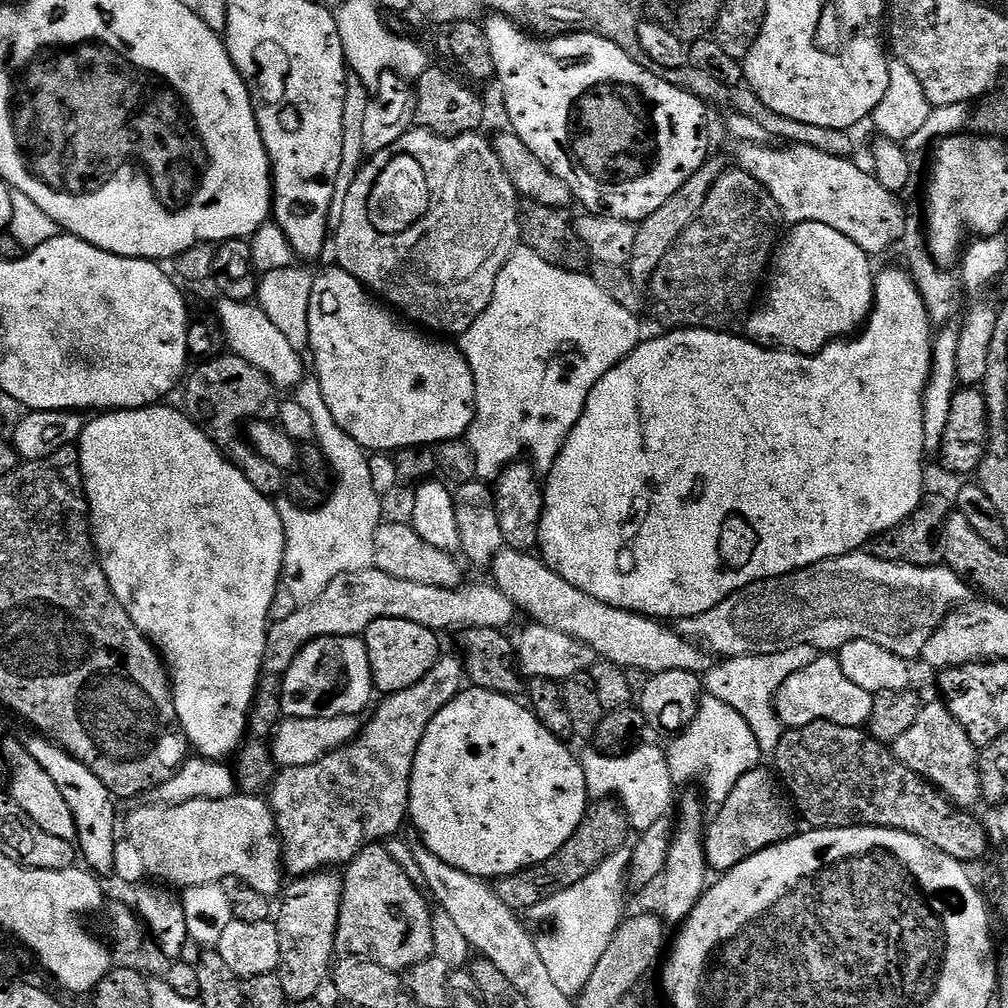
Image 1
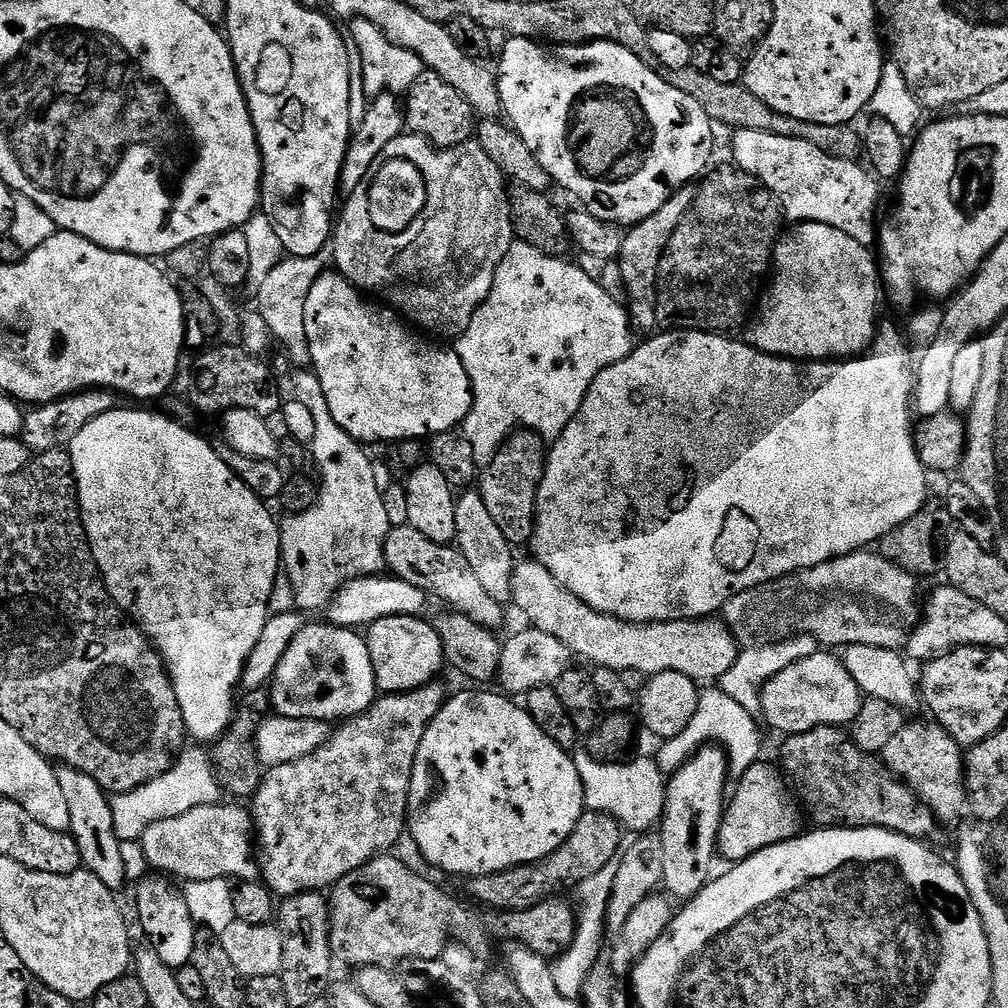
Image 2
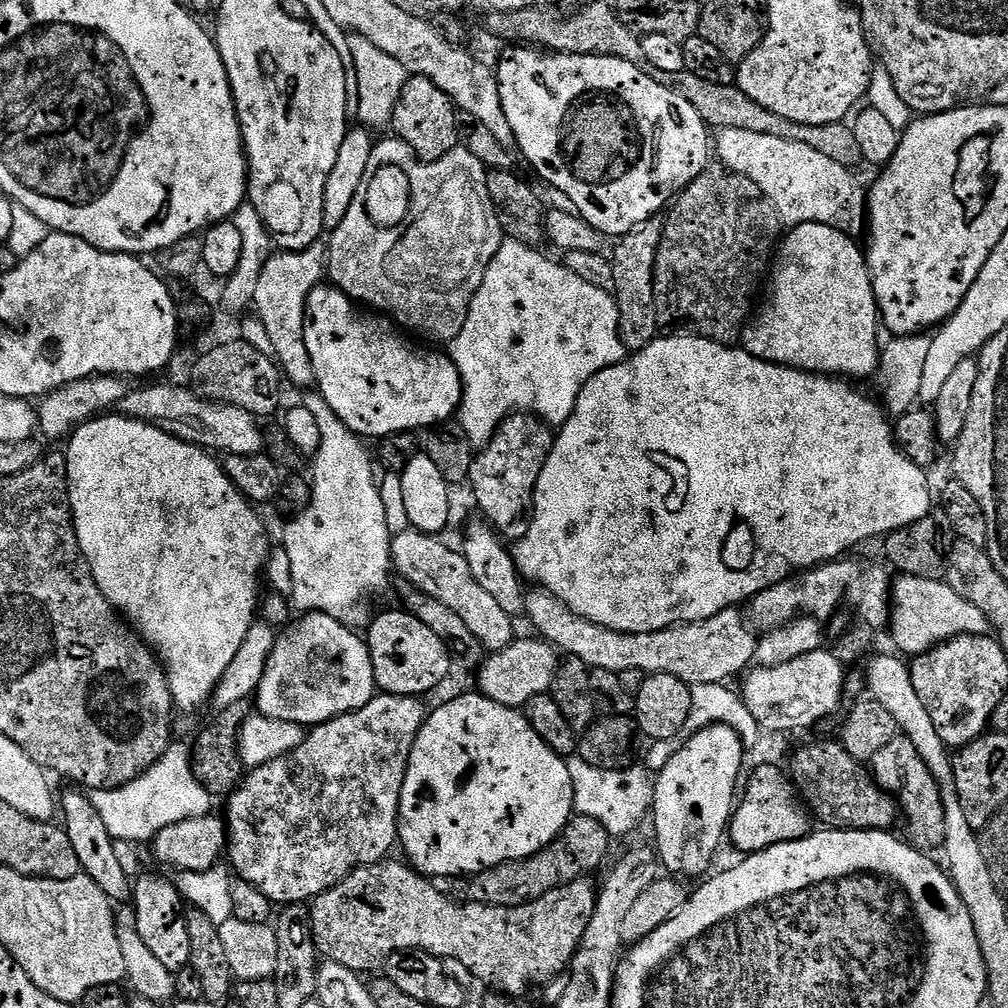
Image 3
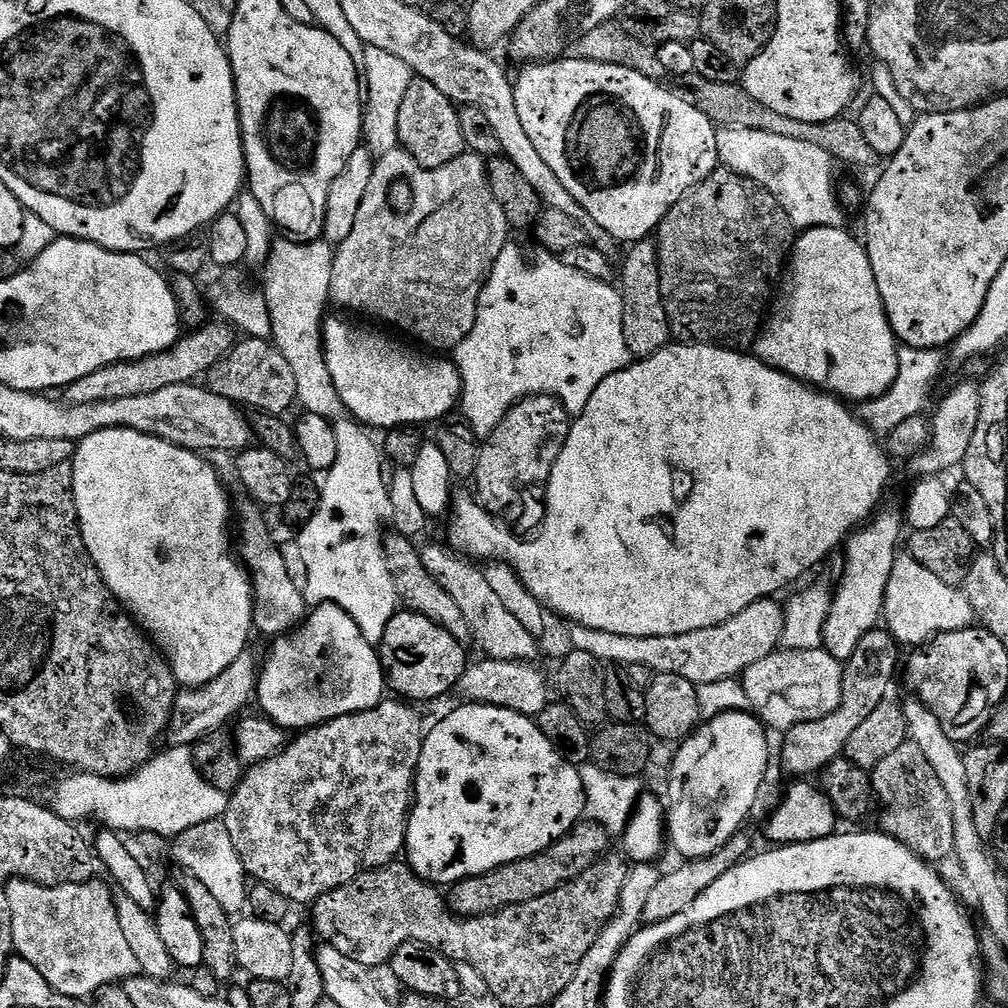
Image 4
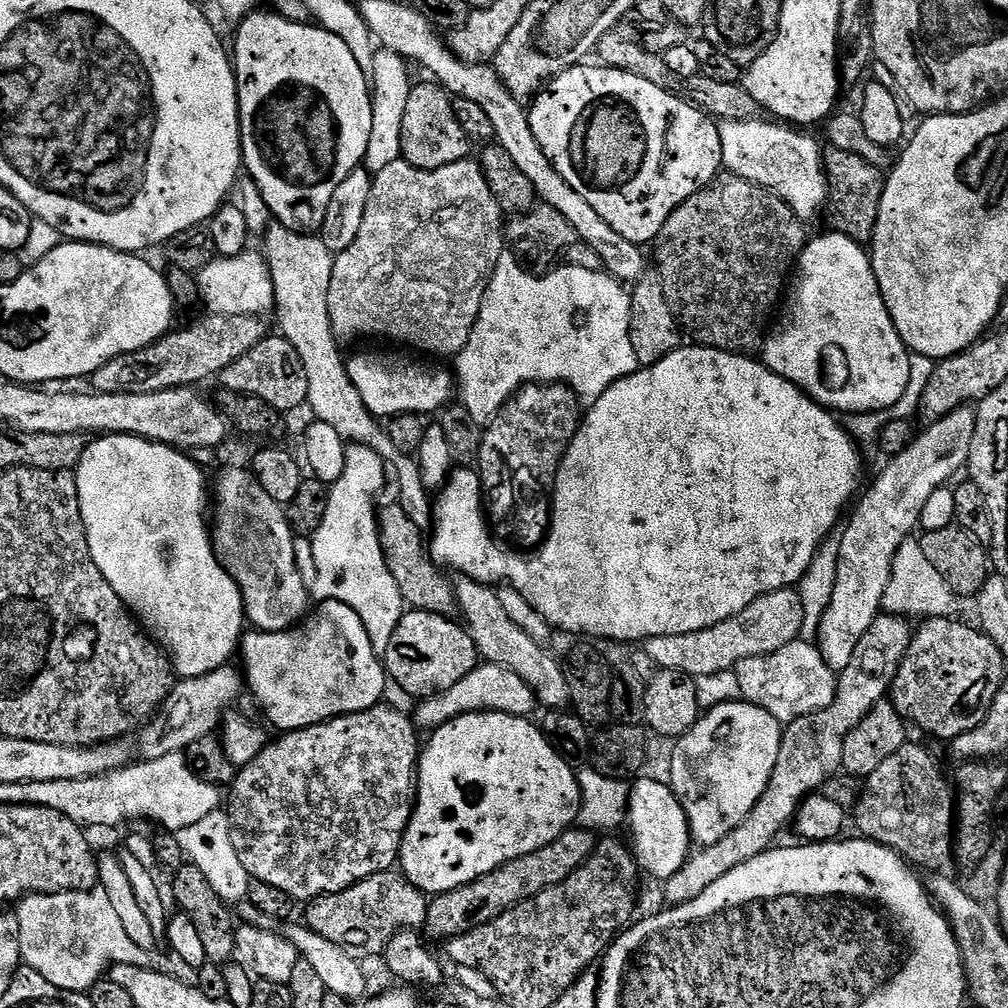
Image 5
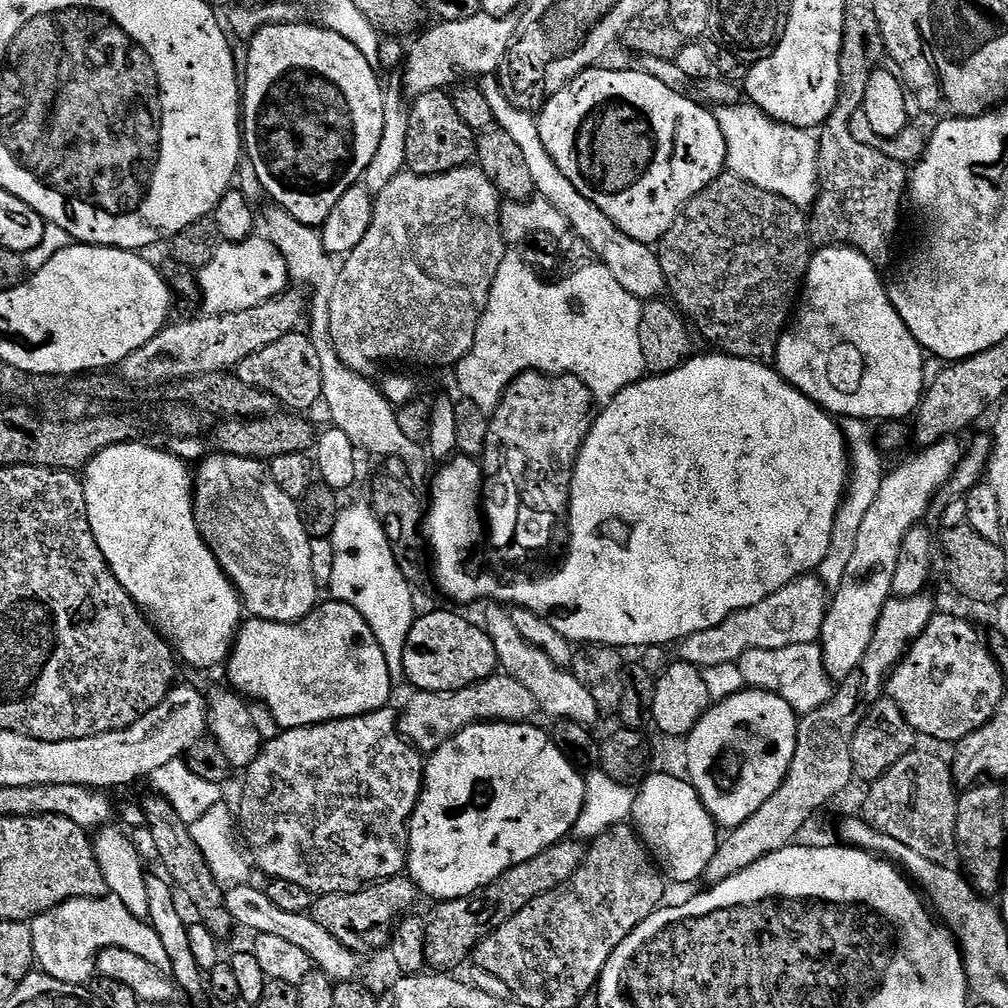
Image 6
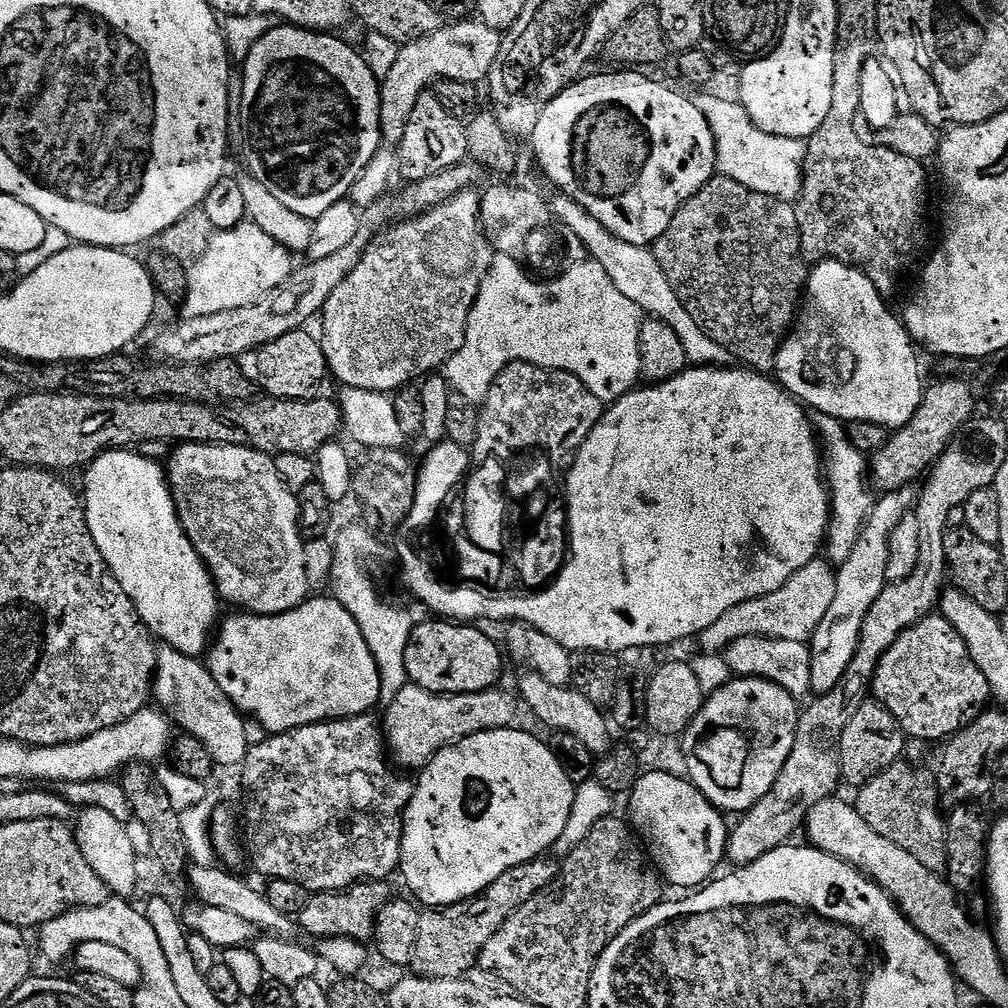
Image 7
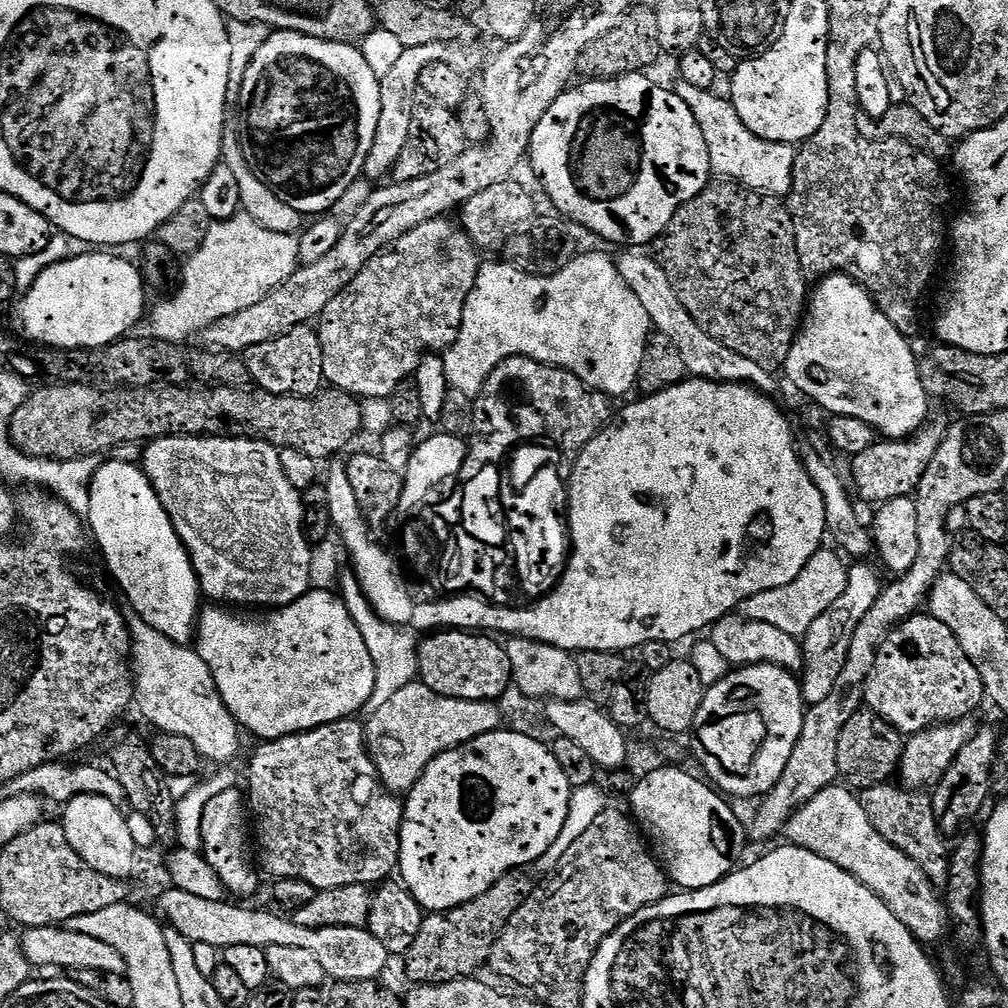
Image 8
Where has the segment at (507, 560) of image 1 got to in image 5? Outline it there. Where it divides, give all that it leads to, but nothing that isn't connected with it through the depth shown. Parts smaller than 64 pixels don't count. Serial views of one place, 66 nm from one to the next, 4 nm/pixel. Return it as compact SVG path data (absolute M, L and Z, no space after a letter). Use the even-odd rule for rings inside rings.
M783 588L750 602L746 610L706 630L650 638L646 641L646 648L649 658L657 664L655 667L666 672L685 672L693 678L731 672L742 658L765 656L774 650L782 650L782 646L793 644L803 630L803 614L799 591Z

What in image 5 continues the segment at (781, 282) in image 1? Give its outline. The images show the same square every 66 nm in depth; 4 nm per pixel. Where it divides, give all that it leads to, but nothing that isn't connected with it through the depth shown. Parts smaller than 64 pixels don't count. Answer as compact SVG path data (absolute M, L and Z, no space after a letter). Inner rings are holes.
M825 231L825 236L816 236L807 241L804 251L800 253L798 261L798 273L800 277L796 280L796 289L789 291L786 296L786 303L783 305L784 317L780 321L777 319L771 325L770 331L764 337L764 347L762 349L762 363L774 374L778 374L782 379L789 380L794 386L798 386L807 396L811 396L817 404L823 404L829 410L835 410L840 414L851 414L854 412L887 412L906 392L907 384L910 382L910 368L912 356L908 348L902 342L886 306L882 302L882 294L878 290L878 282L874 278L872 261L869 253L864 252L857 241L851 240L849 236L843 236L841 232Z

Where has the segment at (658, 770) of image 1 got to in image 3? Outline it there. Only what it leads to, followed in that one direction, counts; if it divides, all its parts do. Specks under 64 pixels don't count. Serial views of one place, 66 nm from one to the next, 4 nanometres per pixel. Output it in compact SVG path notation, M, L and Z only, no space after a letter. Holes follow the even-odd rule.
M578 758L569 763L573 784L577 813L592 817L604 823L612 820L622 824L640 821L655 807L656 782L655 775L640 764L624 770L606 770L592 766L584 759Z

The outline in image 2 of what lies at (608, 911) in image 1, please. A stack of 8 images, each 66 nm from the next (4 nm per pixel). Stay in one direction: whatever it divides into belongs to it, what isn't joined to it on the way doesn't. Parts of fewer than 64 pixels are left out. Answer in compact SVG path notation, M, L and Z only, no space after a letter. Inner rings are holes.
M619 857L612 859L602 870L591 875L586 882L580 884L576 890L576 895L580 898L580 908L578 904L575 938L572 940L571 946L565 949L565 952L557 957L552 964L554 984L563 997L571 1000L581 997L585 979L589 976L589 972L596 961L601 957L602 940L604 936L606 937L609 898L613 890L615 875L618 874L619 865Z

